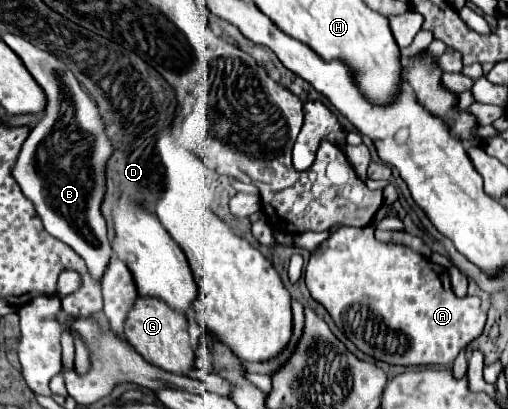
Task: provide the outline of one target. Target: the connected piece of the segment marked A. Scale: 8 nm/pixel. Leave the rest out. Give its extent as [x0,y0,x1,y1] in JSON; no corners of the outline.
[306,226,486,366]

